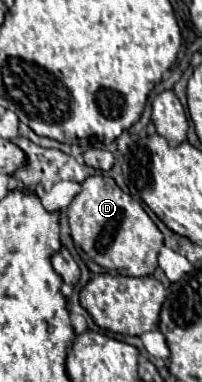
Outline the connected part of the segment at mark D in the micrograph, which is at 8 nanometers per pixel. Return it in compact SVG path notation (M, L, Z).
M91 175L81 183L81 191L67 209L71 239L91 261L111 275L145 277L157 267L157 253L163 247L163 235L149 219L141 203L123 193L111 177Z

